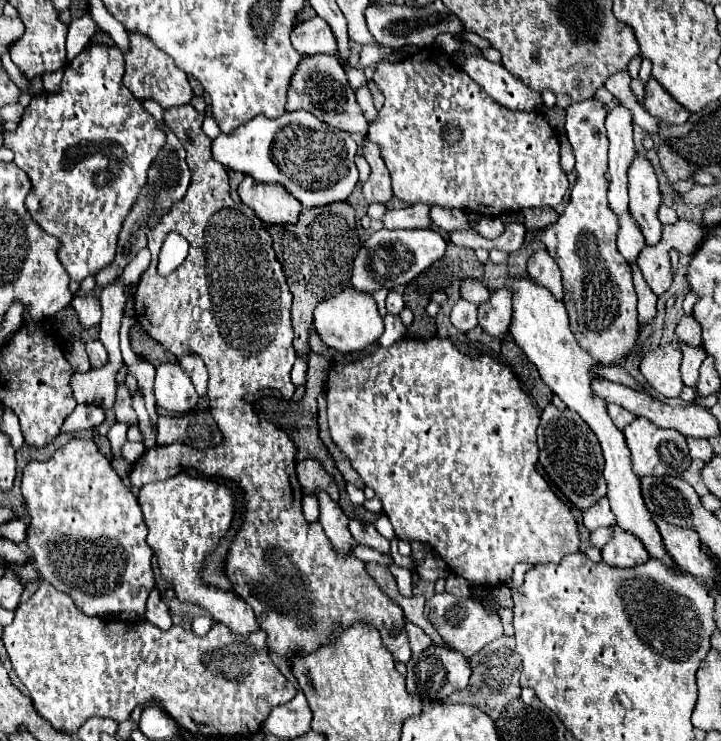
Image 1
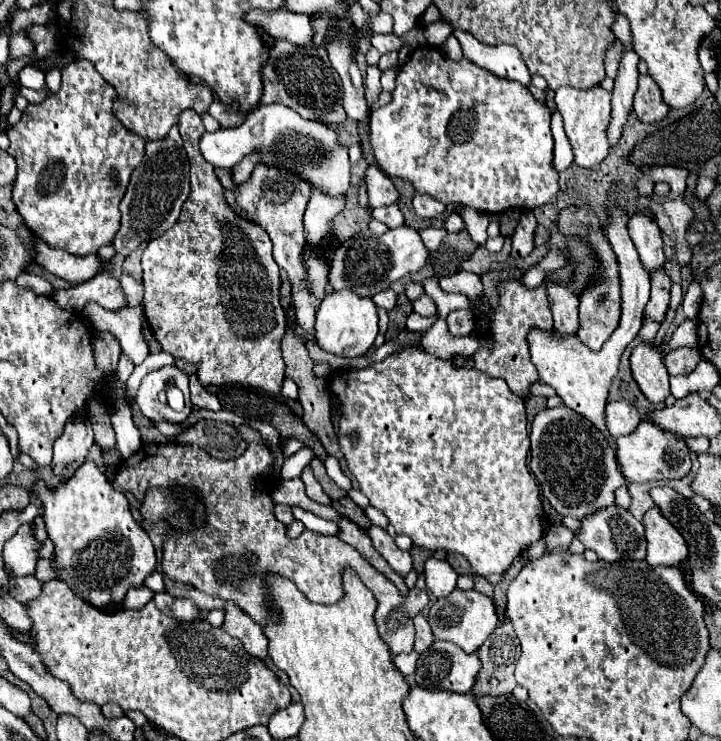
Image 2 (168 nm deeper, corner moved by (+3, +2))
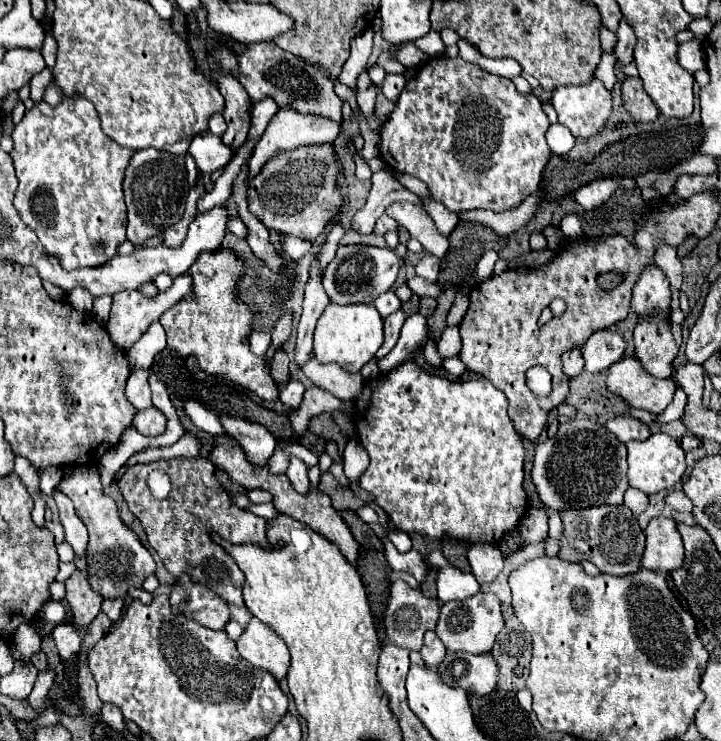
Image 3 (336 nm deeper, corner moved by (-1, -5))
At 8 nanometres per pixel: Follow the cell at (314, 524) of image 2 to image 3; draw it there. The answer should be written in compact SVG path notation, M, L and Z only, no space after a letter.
M254 504L254 506L250 506L250 512L262 516L266 520L274 520L274 518L278 518L282 514L280 510L276 510L274 504Z

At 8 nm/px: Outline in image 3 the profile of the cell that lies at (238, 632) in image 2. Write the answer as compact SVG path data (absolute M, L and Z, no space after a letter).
M254 616L250 618L242 636L236 640L236 646L240 656L252 666L270 672L278 680L286 676L290 664L286 644Z

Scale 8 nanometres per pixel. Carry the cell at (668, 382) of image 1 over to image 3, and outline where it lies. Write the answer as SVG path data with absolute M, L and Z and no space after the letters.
M624 356L620 362L616 362L610 368L606 384L632 408L642 408L654 414L664 412L676 390L674 380L654 378L644 370L636 356Z

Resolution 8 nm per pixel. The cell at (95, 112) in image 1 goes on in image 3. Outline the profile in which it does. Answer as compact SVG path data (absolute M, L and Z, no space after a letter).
M74 94L70 98L66 98L66 102L58 104L58 106L50 106L46 102L40 102L36 104L32 110L28 110L22 118L20 124L16 124L14 132L12 132L12 140L14 140L14 150L10 152L12 160L14 160L14 166L16 166L16 176L20 180L20 186L16 190L16 198L14 198L14 206L20 214L20 218L26 222L26 226L30 226L36 236L40 238L40 242L44 244L44 248L56 256L62 264L62 268L66 270L74 270L74 268L84 268L84 266L100 266L104 264L106 260L114 258L116 256L116 248L126 240L126 204L124 204L124 192L122 192L122 182L124 182L124 172L130 164L130 158L134 154L132 148L124 148L120 144L116 144L112 138L108 138L104 132L102 132L102 126L100 126L100 118L98 118L98 112L94 108L94 104L90 100L86 100L84 96L80 94Z

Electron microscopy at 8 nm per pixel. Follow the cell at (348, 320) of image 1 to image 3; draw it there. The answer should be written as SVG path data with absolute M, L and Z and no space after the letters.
M330 304L324 314L320 316L314 332L314 356L320 362L336 362L346 372L360 372L360 368L376 356L378 348L382 346L382 316L370 304L348 304L338 306Z

